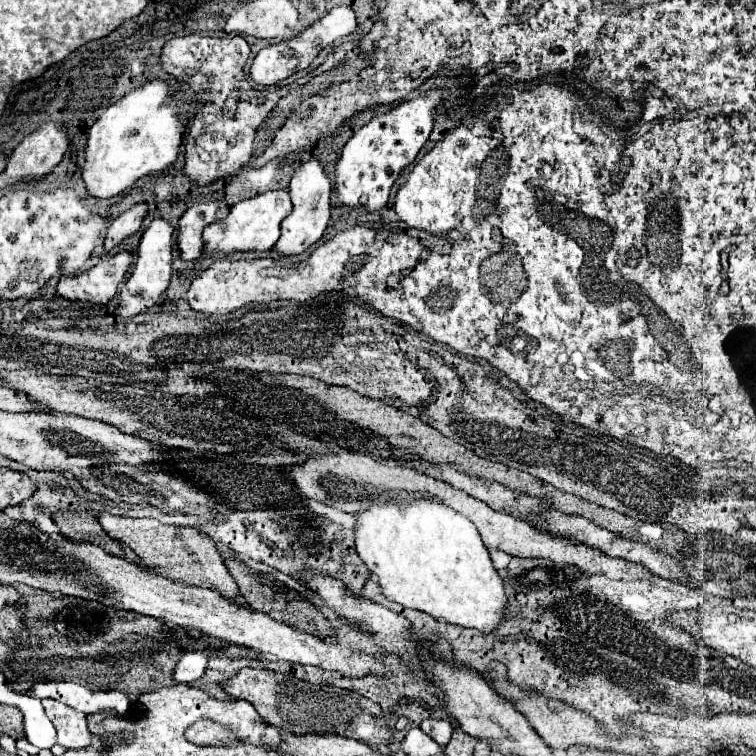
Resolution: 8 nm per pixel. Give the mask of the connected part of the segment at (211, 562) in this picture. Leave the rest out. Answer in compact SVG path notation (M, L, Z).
M102 514L100 518L102 528L114 538L120 540L122 544L130 546L148 568L154 568L158 574L166 576L172 582L184 582L188 586L200 586L200 588L210 588L220 592L226 600L234 602L236 606L246 606L244 598L240 596L238 584L226 570L220 554L216 552L214 542L200 534L194 528L182 528L182 526L164 526L158 520L152 518L124 518L124 516L112 516L112 514Z

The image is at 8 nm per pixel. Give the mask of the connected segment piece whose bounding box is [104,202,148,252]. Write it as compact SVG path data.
M142 202L142 204L132 206L128 212L120 214L112 222L112 226L108 228L108 234L106 234L106 240L104 240L104 252L110 252L114 246L124 242L128 236L136 234L142 226L142 220L144 220L146 212L148 212L148 206Z

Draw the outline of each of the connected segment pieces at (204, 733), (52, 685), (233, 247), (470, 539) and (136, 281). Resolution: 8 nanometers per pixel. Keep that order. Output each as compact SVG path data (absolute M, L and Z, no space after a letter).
M198 720L186 730L186 740L196 746L230 746L238 744L236 732L214 720Z
M40 682L28 690L28 696L34 696L38 700L44 700L44 698L60 700L84 714L114 710L116 714L122 716L130 710L130 700L126 698L126 694L118 690L92 692L76 682Z
M286 190L266 192L262 196L242 200L230 208L230 214L224 222L210 224L204 228L204 246L202 252L206 256L212 254L234 254L234 252L262 252L270 250L280 238L280 222L292 212L292 202Z
M392 500L374 504L368 512L358 514L356 550L368 570L378 578L382 594L404 608L420 610L444 624L476 628L482 634L494 632L506 616L508 598L504 582L494 570L476 526L456 510L444 508L444 504L436 504L434 500L412 500L402 506Z
M154 218L148 226L148 230L142 234L140 246L138 246L138 260L130 272L130 278L126 280L126 286L120 286L120 302L116 308L116 316L120 318L132 318L136 314L144 314L148 312L160 298L160 294L168 288L170 276L172 276L172 226L162 220L162 218Z

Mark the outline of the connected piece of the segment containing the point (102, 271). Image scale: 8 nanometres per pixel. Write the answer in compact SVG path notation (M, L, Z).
M128 252L110 256L108 262L100 262L80 276L62 276L56 294L70 302L90 302L98 306L108 304L116 296L118 284L124 280L130 264L132 254Z

